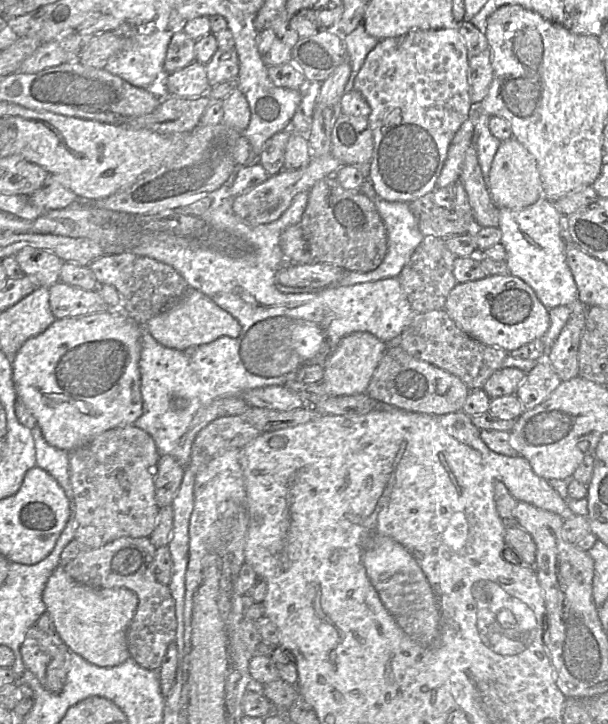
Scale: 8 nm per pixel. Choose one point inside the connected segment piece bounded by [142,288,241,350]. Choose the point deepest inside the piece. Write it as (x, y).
(195, 319)

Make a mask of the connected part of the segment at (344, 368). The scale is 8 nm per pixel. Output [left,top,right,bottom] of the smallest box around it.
[322,332,387,396]

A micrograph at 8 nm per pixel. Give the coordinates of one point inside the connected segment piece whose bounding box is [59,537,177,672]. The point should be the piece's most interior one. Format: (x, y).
(127, 562)

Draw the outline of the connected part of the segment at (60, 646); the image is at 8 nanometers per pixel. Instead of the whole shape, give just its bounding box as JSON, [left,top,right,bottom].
[20,627,70,694]

